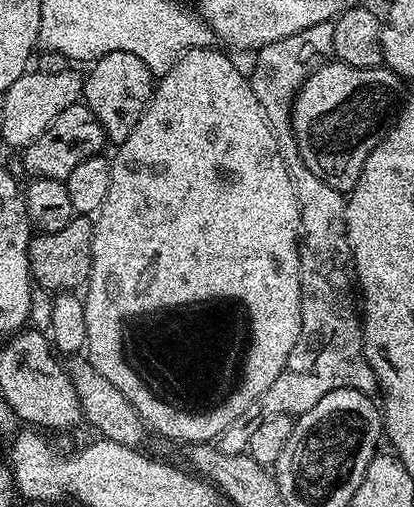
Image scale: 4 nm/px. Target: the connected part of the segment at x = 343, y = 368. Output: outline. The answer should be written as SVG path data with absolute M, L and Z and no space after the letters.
M333 22L321 23L292 37L284 37L284 41L272 41L272 45L264 45L256 52L253 56L254 68L248 71L252 93L256 93L256 101L260 101L260 109L264 109L264 117L276 137L278 152L288 169L300 209L302 229L298 244L298 272L302 290L302 332L280 377L276 377L268 390L252 401L252 405L248 405L248 409L244 409L244 413L228 425L228 429L219 433L216 446L221 453L245 452L252 433L256 433L262 419L273 415L300 416L312 409L324 393L345 387L368 396L378 391L376 377L362 355L362 315L356 298L356 275L351 270L350 242L346 236L346 199L343 192L320 181L320 177L304 165L292 129L294 99L308 76L333 56L333 32Z

